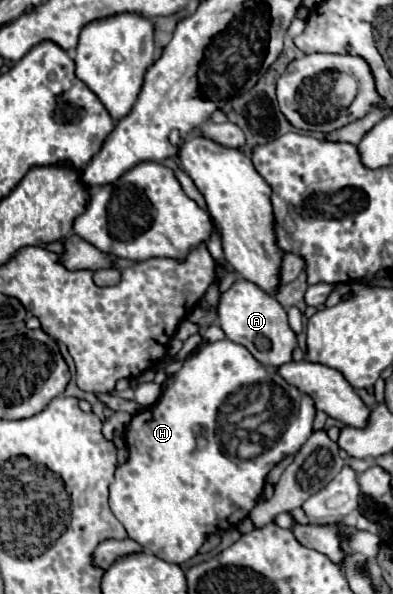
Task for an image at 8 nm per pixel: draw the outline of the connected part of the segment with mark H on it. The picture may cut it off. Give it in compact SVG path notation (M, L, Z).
M227 338L219 340L219 342L205 342L205 344L201 344L201 348L193 356L189 356L183 362L181 370L173 376L173 380L169 382L167 390L161 394L159 402L151 410L139 412L139 414L135 414L131 418L131 422L127 426L129 458L127 458L127 462L123 466L117 468L115 480L109 486L109 506L111 506L111 512L125 526L129 538L135 540L143 550L153 552L157 558L161 558L165 562L183 564L183 562L187 562L189 558L193 558L197 554L197 550L201 548L201 544L205 542L205 538L209 534L217 532L221 526L235 526L243 518L249 516L249 512L259 502L259 494L263 492L263 484L265 484L267 472L281 458L285 458L289 454L295 454L305 444L307 436L311 436L311 432L313 432L313 418L315 418L313 400L307 394L301 394L295 386L287 384L279 374L275 374L273 370L269 370L263 364L259 364L245 346L235 344L235 342L231 342Z

